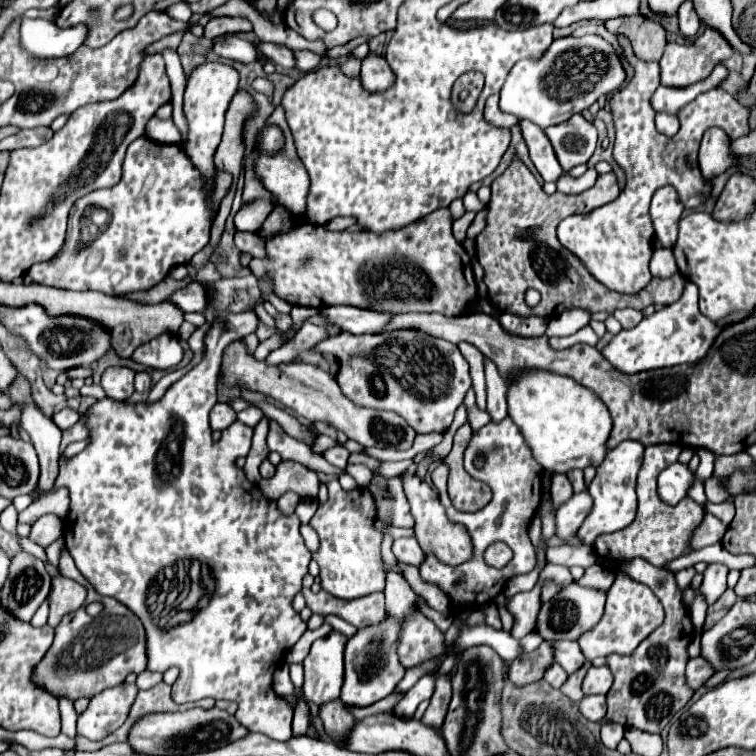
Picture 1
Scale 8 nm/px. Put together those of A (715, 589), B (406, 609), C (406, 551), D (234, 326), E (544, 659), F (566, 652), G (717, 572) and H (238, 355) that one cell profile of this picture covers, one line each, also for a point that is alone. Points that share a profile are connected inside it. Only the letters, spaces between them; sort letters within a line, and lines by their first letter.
A G
B
C
D
E
F
H

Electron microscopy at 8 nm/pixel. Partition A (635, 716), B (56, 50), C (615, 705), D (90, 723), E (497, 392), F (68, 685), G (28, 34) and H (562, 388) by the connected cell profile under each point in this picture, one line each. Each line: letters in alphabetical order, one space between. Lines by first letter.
A C
B G
D
E
F
H

